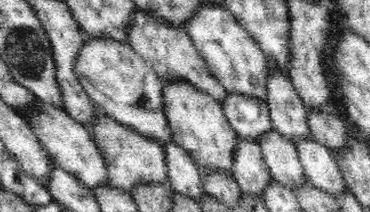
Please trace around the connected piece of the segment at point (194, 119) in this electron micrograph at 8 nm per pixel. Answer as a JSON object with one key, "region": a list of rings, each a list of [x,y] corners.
{"region":[[[183,80],[163,81],[163,111],[173,133],[173,142],[186,150],[196,165],[220,168],[231,174],[238,132],[229,124],[220,102]]]}

